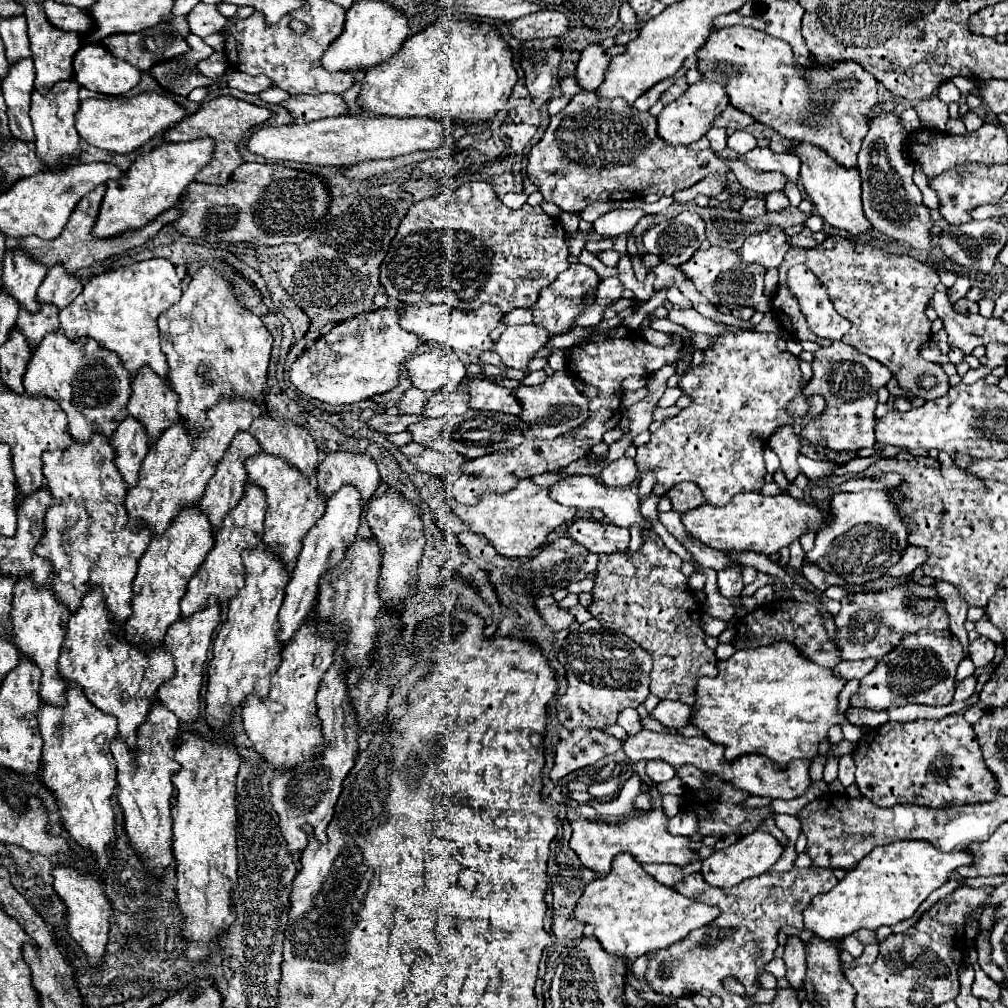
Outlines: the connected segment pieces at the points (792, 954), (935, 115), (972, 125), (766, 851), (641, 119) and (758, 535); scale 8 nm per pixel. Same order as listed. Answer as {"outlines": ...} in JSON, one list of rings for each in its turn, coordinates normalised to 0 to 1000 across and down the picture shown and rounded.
{"outlines":[[[[783,929],[781,937],[779,937],[779,946],[777,946],[777,954],[781,958],[781,974],[785,976],[785,980],[795,982],[799,976],[799,937],[789,931]]],[[[924,95],[924,97],[918,97],[918,99],[910,101],[906,107],[908,107],[916,127],[926,129],[926,131],[928,129],[938,131],[938,123],[941,119],[941,111],[939,111],[938,101],[934,101],[930,95]]],[[[961,110],[953,116],[961,132],[968,130],[975,124],[975,119],[966,111]]],[[[749,823],[749,825],[733,831],[729,837],[725,837],[721,841],[705,847],[703,851],[699,851],[695,855],[695,867],[701,873],[701,877],[705,877],[709,881],[731,879],[741,871],[747,871],[747,869],[753,869],[753,867],[761,865],[763,859],[767,859],[773,853],[775,845],[777,845],[777,841],[773,839],[773,835],[765,827]]],[[[590,91],[572,93],[555,113],[547,115],[545,127],[539,137],[527,147],[523,161],[523,175],[535,187],[541,200],[553,202],[559,210],[578,210],[588,200],[616,200],[630,198],[642,192],[666,194],[672,188],[680,188],[701,173],[721,171],[717,161],[709,157],[707,149],[689,151],[682,145],[664,145],[660,143],[652,131],[652,119],[644,111],[632,111],[616,97],[592,97]]],[[[751,488],[729,490],[719,502],[697,500],[686,508],[676,510],[676,518],[682,530],[693,536],[699,542],[705,542],[715,548],[749,548],[765,552],[773,544],[783,542],[787,536],[793,536],[801,524],[813,526],[820,520],[820,508],[814,508],[811,502],[801,496],[793,498],[783,490],[757,492]]]]}

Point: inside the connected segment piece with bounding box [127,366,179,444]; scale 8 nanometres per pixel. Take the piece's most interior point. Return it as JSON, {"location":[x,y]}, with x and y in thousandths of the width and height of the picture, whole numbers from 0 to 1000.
{"location":[152,400]}

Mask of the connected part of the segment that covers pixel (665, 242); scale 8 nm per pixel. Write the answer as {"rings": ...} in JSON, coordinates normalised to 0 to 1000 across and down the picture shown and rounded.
{"rings":[[[676,210],[638,232],[640,248],[666,264],[680,262],[693,248],[697,238],[699,220],[689,210]]]}

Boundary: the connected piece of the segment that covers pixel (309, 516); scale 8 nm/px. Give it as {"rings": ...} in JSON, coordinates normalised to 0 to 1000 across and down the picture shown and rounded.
{"rings":[[[267,450],[251,452],[243,458],[243,466],[247,480],[257,482],[263,488],[263,496],[265,496],[261,540],[265,540],[265,544],[281,556],[285,567],[289,569],[299,546],[299,536],[320,512],[322,496],[316,492],[309,476],[305,476],[297,466],[289,464],[285,458],[277,456],[275,452],[267,452]]]}

